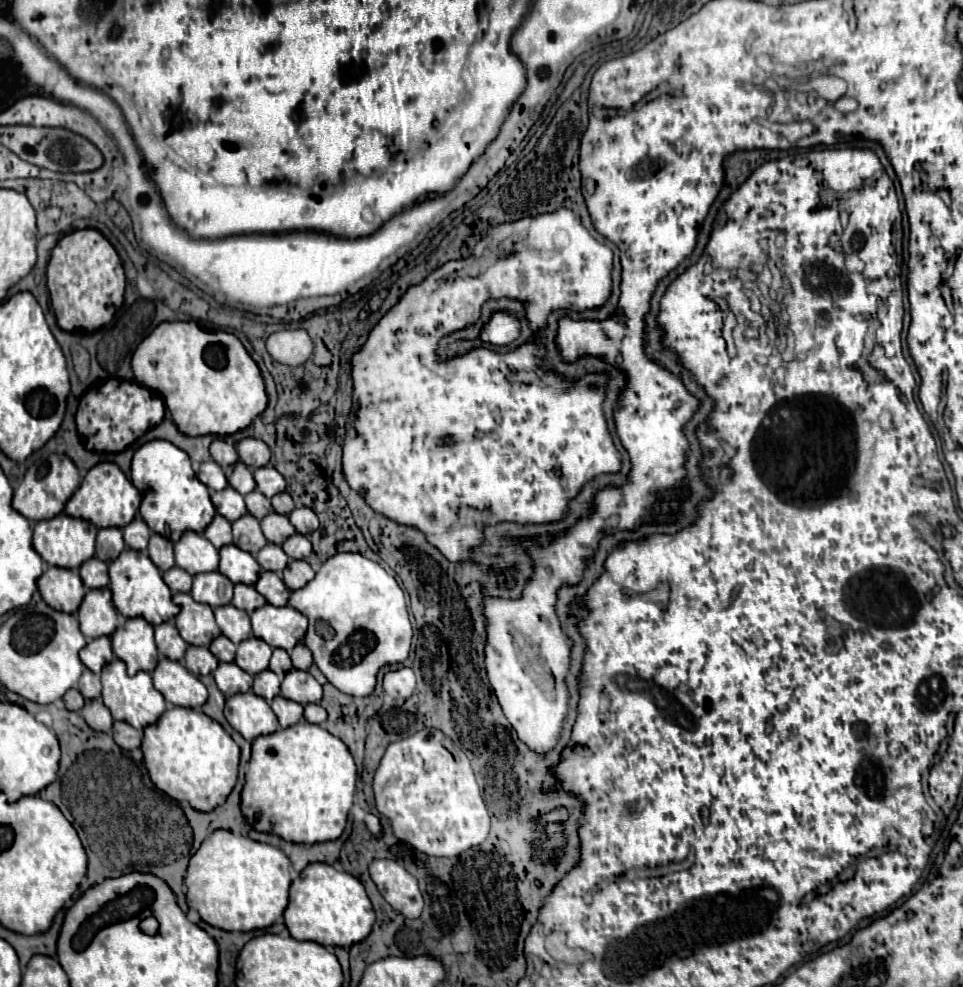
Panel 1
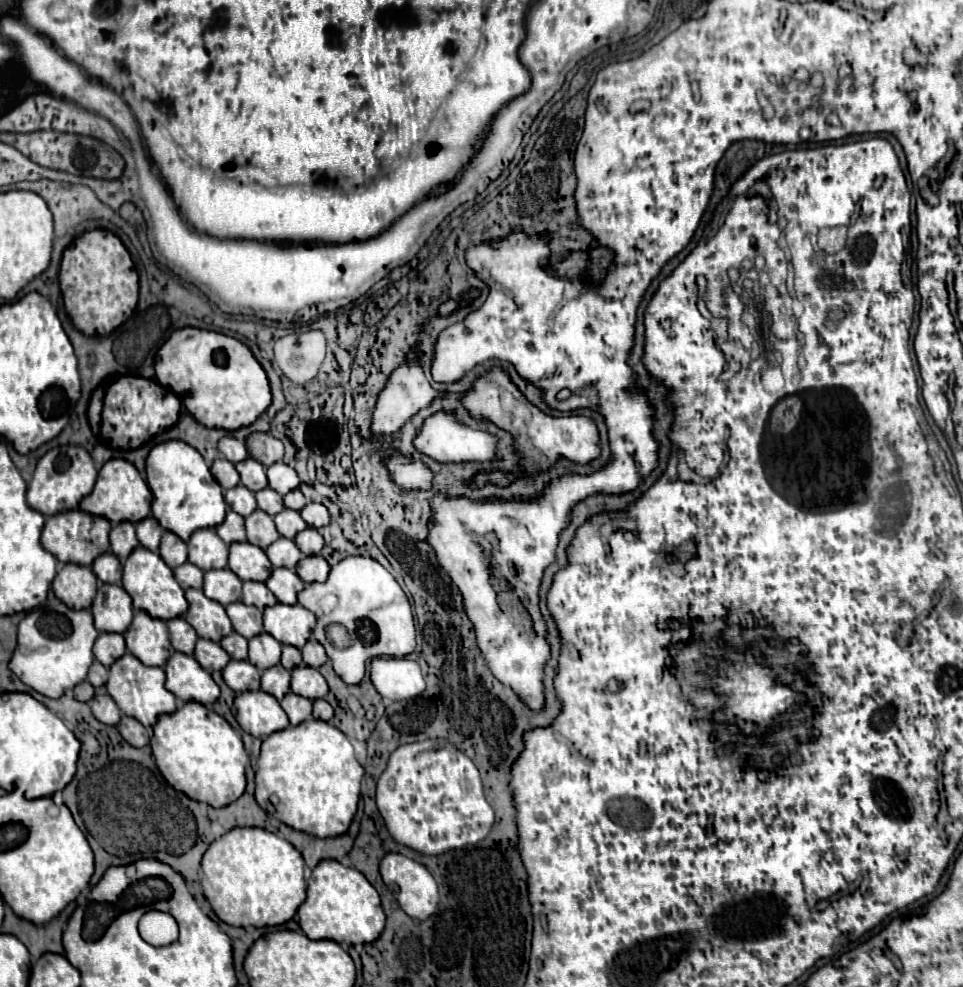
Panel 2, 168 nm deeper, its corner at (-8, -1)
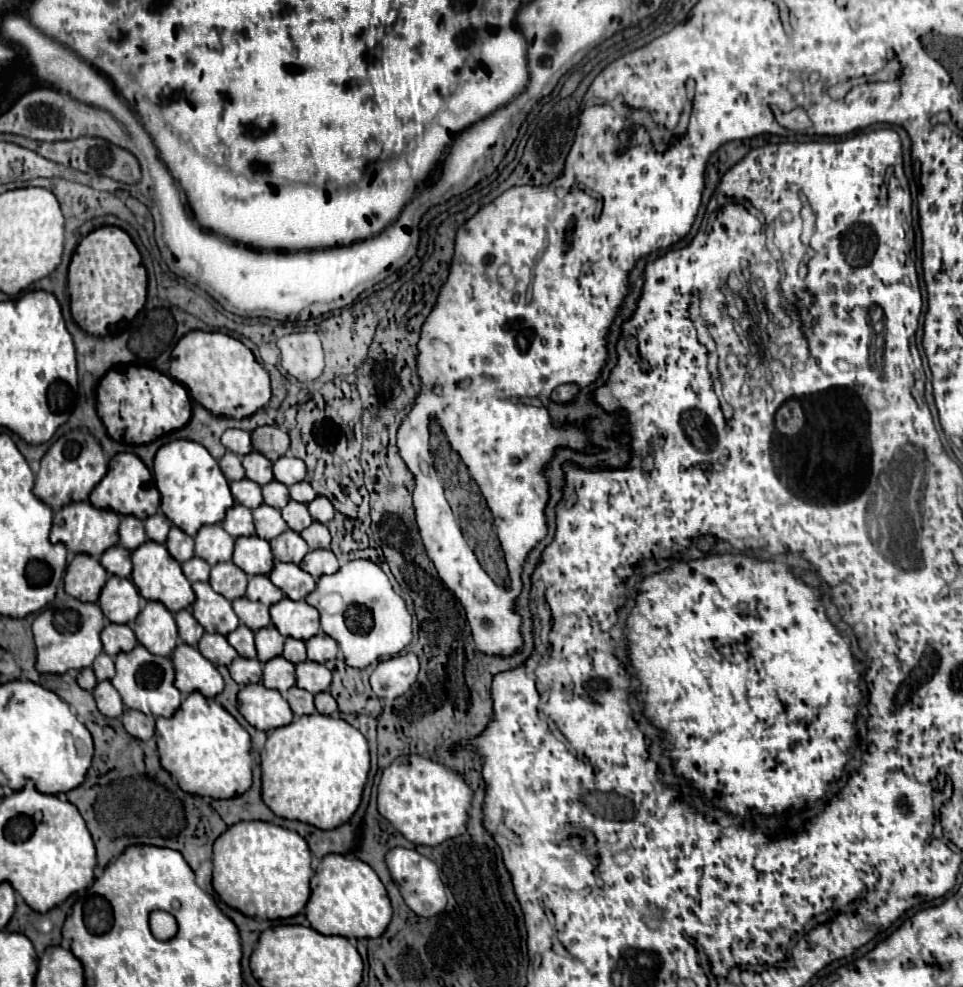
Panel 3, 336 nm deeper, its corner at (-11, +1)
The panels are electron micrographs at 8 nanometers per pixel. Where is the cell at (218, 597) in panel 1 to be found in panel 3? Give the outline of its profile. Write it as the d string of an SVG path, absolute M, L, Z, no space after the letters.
M231 561L227 563L219 563L215 567L211 567L211 577L209 577L209 585L223 597L227 597L229 601L245 597L245 589L247 589L247 575Z

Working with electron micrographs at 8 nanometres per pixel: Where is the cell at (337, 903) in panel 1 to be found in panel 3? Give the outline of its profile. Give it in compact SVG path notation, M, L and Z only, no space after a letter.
M325 855L311 879L311 897L305 907L305 915L315 931L321 935L341 937L379 937L391 921L391 903L387 891L375 871L359 861L343 855Z

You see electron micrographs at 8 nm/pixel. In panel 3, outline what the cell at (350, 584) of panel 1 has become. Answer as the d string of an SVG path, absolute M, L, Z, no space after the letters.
M369 559L349 561L337 573L323 575L305 601L319 611L321 629L337 641L349 667L365 669L379 659L395 657L413 639L411 613L403 597L395 593L383 569Z

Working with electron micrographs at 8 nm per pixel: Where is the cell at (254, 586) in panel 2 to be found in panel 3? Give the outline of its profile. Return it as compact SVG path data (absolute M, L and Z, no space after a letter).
M253 575L253 577L249 577L249 587L247 587L245 597L251 601L259 601L263 605L273 605L283 599L283 591L279 587L275 587L269 581L269 577Z

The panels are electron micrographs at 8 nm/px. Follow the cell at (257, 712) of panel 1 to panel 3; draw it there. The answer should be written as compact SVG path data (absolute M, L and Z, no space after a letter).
M263 683L245 685L239 695L239 713L259 731L273 731L293 723L295 715L289 703L281 697L279 691L263 687Z

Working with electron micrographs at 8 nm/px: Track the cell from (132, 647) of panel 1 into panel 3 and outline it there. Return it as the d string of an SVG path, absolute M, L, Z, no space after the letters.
M149 601L131 627L137 641L149 653L169 657L177 647L177 625L163 603Z

